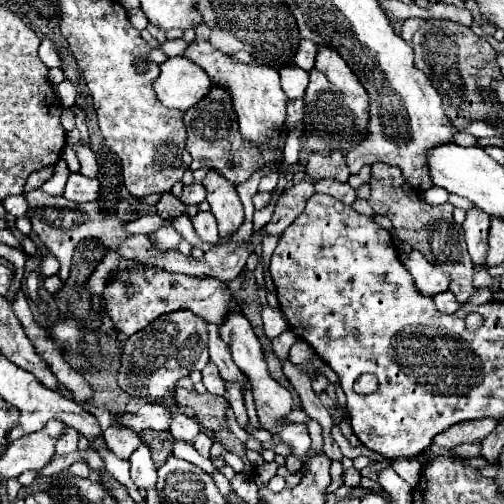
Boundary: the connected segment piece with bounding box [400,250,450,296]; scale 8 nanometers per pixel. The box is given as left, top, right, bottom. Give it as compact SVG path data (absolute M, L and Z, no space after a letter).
M412 250L410 254L402 254L400 260L410 270L410 274L414 276L420 292L434 296L438 292L448 290L450 276L446 276L446 272L442 272L438 266L432 266L418 250Z

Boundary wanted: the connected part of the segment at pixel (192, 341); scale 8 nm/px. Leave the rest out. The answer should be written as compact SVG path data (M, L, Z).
M192 312L164 314L142 332L126 338L120 354L118 386L130 396L148 396L152 402L172 400L176 382L182 376L202 370L208 364L208 332L206 320L196 318Z

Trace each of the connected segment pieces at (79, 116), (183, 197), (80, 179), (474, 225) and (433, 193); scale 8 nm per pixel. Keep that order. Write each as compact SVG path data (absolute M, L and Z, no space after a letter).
M76 104L71 106L71 110L76 115L76 128L80 131L80 141L89 146L89 133L85 121L86 114Z
M192 182L190 186L184 186L184 190L182 190L182 194L178 196L178 200L180 200L182 204L186 204L186 206L198 206L200 202L206 200L206 188L204 188L202 184Z
M70 174L64 198L72 202L94 202L98 198L100 184L96 178L86 178L82 174Z
M472 208L466 210L466 220L462 224L464 228L464 238L468 244L468 252L472 256L474 266L486 268L484 256L486 256L486 248L488 248L488 228L490 228L490 216L486 216L486 212L482 212L480 208Z
M430 188L424 192L424 200L430 204L430 206L440 206L440 204L446 204L448 202L448 192L444 188Z

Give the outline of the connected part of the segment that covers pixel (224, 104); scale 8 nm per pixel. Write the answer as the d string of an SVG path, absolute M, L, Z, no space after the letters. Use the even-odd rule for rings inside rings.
M214 86L212 92L202 102L198 102L194 108L190 108L184 114L184 124L188 132L186 150L192 154L190 170L212 168L238 186L246 182L254 172L264 168L264 158L260 150L254 150L254 144L246 144L246 140L242 140L240 136L238 118L234 114L234 108L226 90Z

